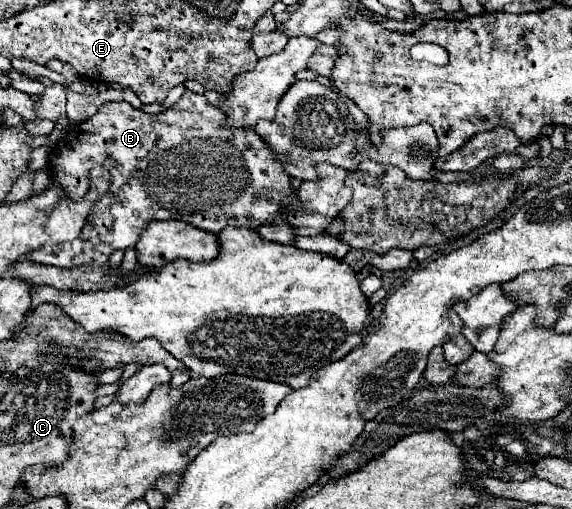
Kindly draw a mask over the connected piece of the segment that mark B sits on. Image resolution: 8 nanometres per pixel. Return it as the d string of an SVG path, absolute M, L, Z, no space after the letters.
M186 90L172 108L160 114L146 114L132 108L128 102L102 104L92 118L76 124L74 130L70 128L70 132L66 132L66 136L48 150L50 160L46 172L52 184L60 186L72 202L84 198L84 188L90 186L90 170L96 166L104 166L110 172L110 188L94 202L78 238L66 244L46 244L28 258L32 262L58 268L104 266L114 250L132 248L152 218L182 220L200 230L218 234L226 226L256 228L276 218L278 212L282 214L284 208L296 208L298 200L290 186L290 176L282 172L282 164L278 164L276 156L260 136L252 128L226 128L222 126L222 120L224 114L216 106L208 104L202 94L194 94L190 90Z

